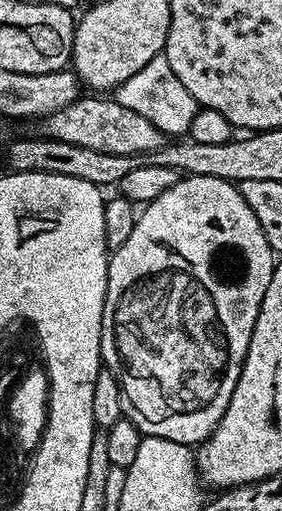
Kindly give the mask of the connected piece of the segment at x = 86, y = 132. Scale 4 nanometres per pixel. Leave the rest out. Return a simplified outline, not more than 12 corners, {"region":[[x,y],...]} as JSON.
{"region":[[80,97],[41,120],[48,139],[147,155],[165,136],[114,97]]}

